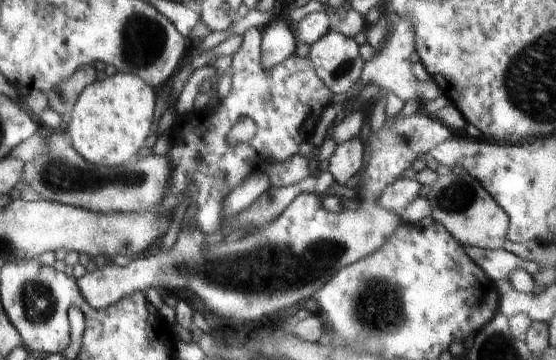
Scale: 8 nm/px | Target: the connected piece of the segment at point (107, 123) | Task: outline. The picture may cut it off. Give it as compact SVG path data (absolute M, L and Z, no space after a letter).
M117 72L88 85L72 109L70 123L63 127L74 151L98 167L120 167L135 159L146 137L152 135L157 95L150 85L130 73Z

